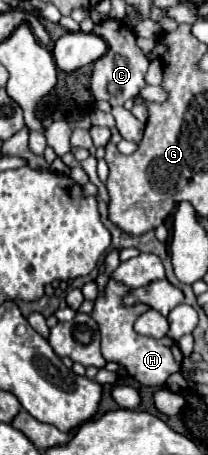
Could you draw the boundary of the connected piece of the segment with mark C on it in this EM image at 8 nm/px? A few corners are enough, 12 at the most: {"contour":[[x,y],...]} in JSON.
{"contour":[[128,23],[94,27],[108,49],[94,63],[90,91],[112,107],[146,85],[148,59]]}

